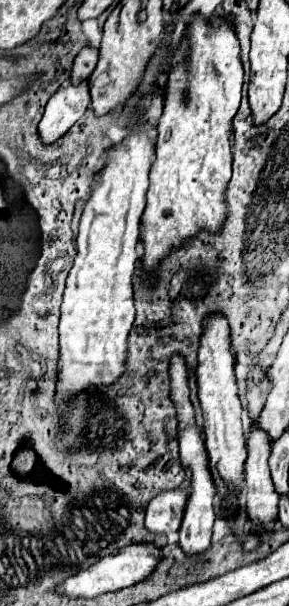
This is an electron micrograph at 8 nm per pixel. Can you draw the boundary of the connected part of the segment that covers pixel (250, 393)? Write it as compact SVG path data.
M252 365L250 371L248 371L248 391L246 391L246 397L248 397L248 417L256 417L260 413L260 407L264 405L264 395L268 395L268 379L266 379L266 373L260 371L258 365Z

